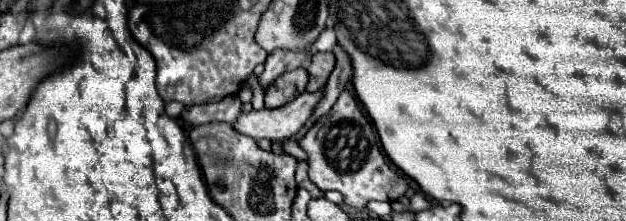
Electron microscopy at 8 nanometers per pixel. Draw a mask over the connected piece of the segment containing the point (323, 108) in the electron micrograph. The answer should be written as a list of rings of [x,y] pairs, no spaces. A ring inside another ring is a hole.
[[[339,43],[333,45],[333,53],[335,53],[335,57],[337,57],[337,65],[335,65],[335,69],[333,69],[333,73],[329,75],[329,81],[327,81],[327,85],[325,85],[325,97],[323,97],[321,103],[317,105],[317,109],[315,109],[311,121],[309,121],[297,135],[291,137],[293,141],[295,141],[295,139],[301,139],[301,135],[305,135],[305,131],[307,131],[321,115],[329,113],[329,109],[331,109],[333,103],[337,101],[339,93],[345,89],[345,85],[349,83],[349,79],[351,79],[351,75],[353,75],[351,59],[349,59],[349,55],[345,53],[345,49],[339,47]]]

